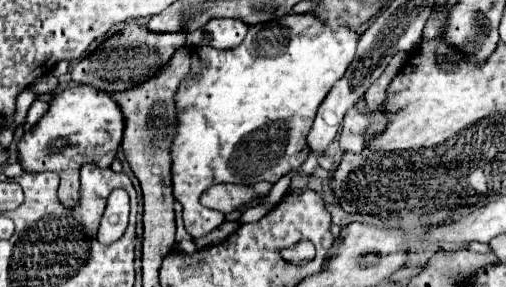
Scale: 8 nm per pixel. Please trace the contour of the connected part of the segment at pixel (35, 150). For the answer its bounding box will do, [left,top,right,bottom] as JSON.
[17,86,123,208]

